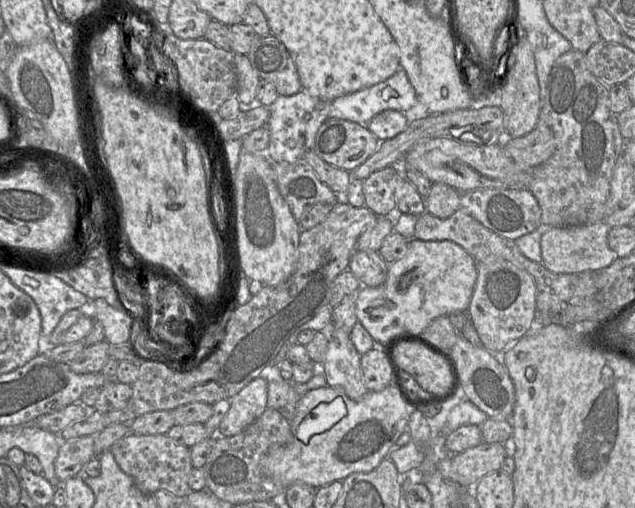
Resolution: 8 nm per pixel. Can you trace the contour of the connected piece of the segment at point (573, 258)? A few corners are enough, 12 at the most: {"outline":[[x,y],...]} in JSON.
{"outline":[[610,226],[552,227],[542,263],[556,274],[600,270],[618,255]]}

